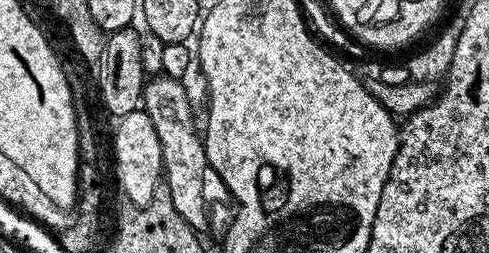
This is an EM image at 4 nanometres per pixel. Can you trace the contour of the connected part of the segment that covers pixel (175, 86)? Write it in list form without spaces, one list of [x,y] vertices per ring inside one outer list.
[[[165,75],[151,76],[142,89],[141,108],[148,119],[152,119],[152,127],[156,127],[156,139],[160,139],[164,183],[170,188],[172,205],[190,229],[205,235],[210,229],[210,208],[229,202],[231,196],[224,179],[220,179],[212,163],[208,163],[199,126],[198,129],[194,126],[194,105],[184,86],[182,81]]]

